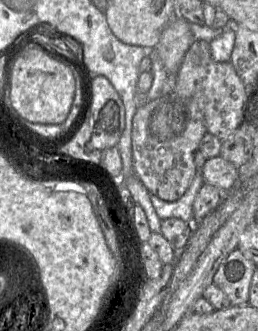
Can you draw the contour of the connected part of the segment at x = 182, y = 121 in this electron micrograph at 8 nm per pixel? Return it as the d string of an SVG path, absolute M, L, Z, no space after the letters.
M174 91L139 107L132 120L132 156L135 175L150 194L167 202L177 201L195 176L194 154L207 133L205 119L195 100L181 98Z

